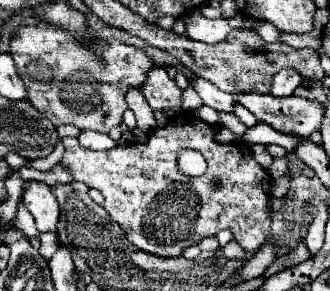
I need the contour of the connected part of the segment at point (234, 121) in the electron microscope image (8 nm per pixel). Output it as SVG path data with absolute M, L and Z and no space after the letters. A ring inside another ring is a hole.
M218 112L219 124L225 128L232 130L235 134L242 136L247 127L241 122L241 120L231 113Z

